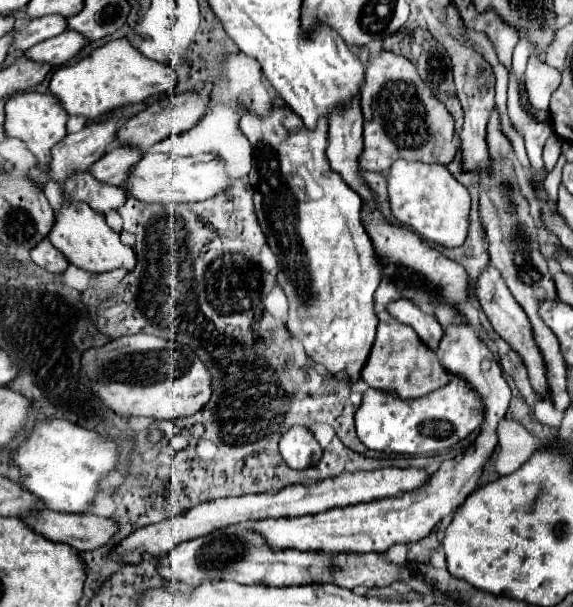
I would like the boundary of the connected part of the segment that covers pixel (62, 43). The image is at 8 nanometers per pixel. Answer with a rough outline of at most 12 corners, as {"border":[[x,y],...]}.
{"border":[[74,30],[38,42],[24,58],[62,66],[86,44]]}

